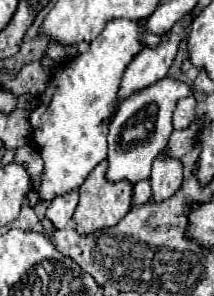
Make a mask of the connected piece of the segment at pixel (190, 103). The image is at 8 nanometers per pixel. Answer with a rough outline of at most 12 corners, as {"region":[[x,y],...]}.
{"region":[[195,98],[177,102],[173,128],[185,130],[195,116]]}

